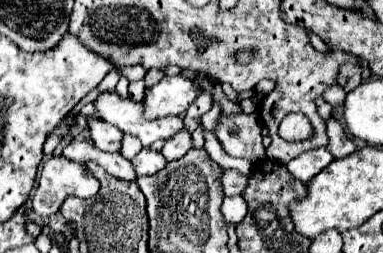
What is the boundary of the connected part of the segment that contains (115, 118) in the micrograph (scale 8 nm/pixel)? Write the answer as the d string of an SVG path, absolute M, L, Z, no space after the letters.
M103 92L95 100L95 108L105 122L117 126L125 134L139 138L143 146L149 146L155 140L169 140L183 128L183 120L179 116L161 118L159 122L147 122L143 118L141 102L131 102L129 98L123 100L115 92Z

